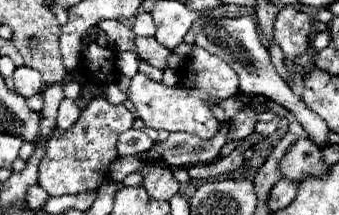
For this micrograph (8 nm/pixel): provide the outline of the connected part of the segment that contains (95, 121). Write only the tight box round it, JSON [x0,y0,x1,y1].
[38,98,133,196]

